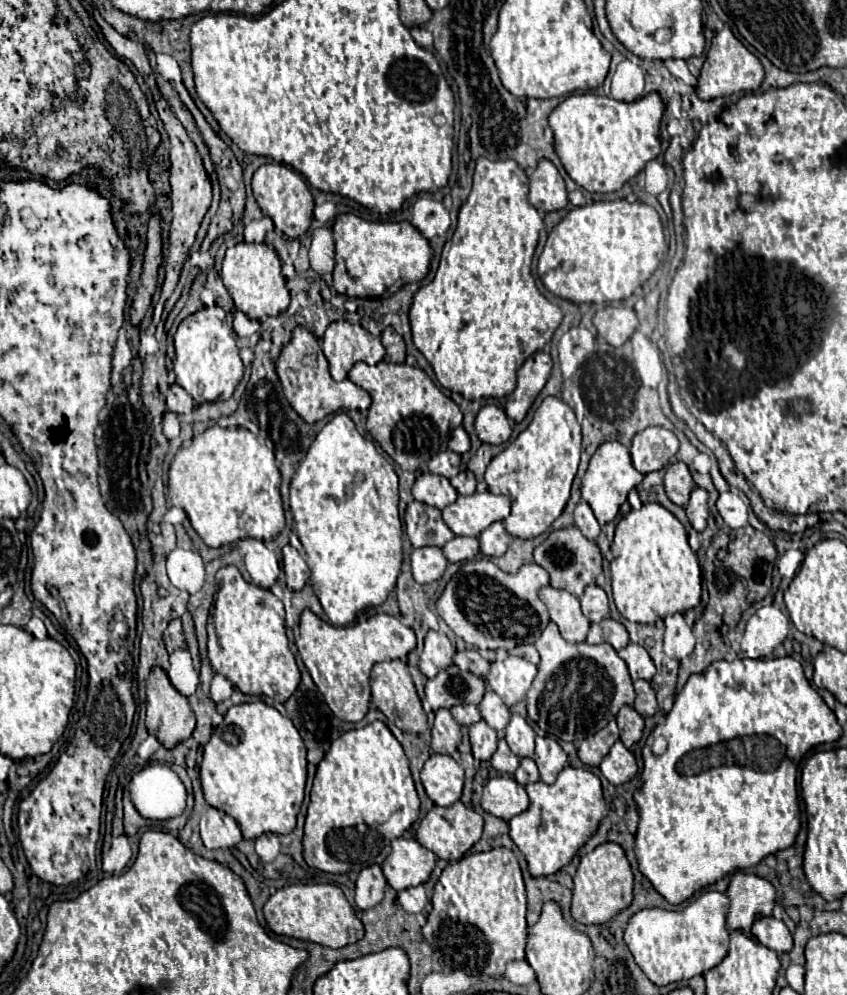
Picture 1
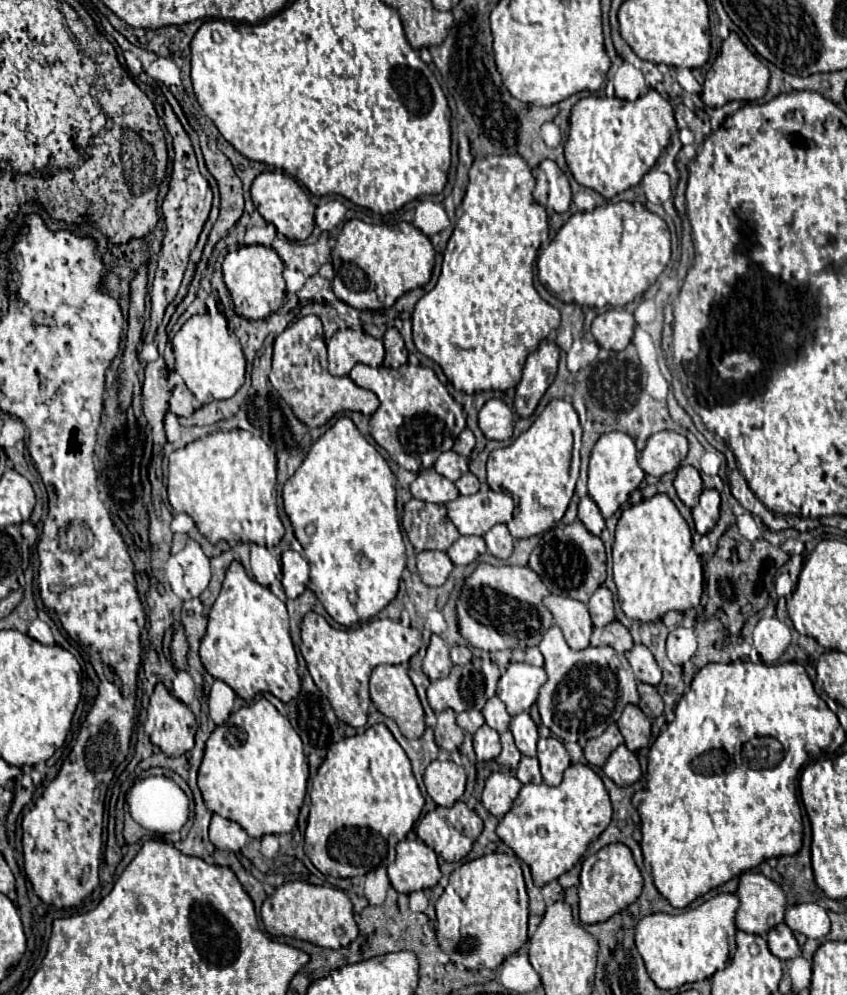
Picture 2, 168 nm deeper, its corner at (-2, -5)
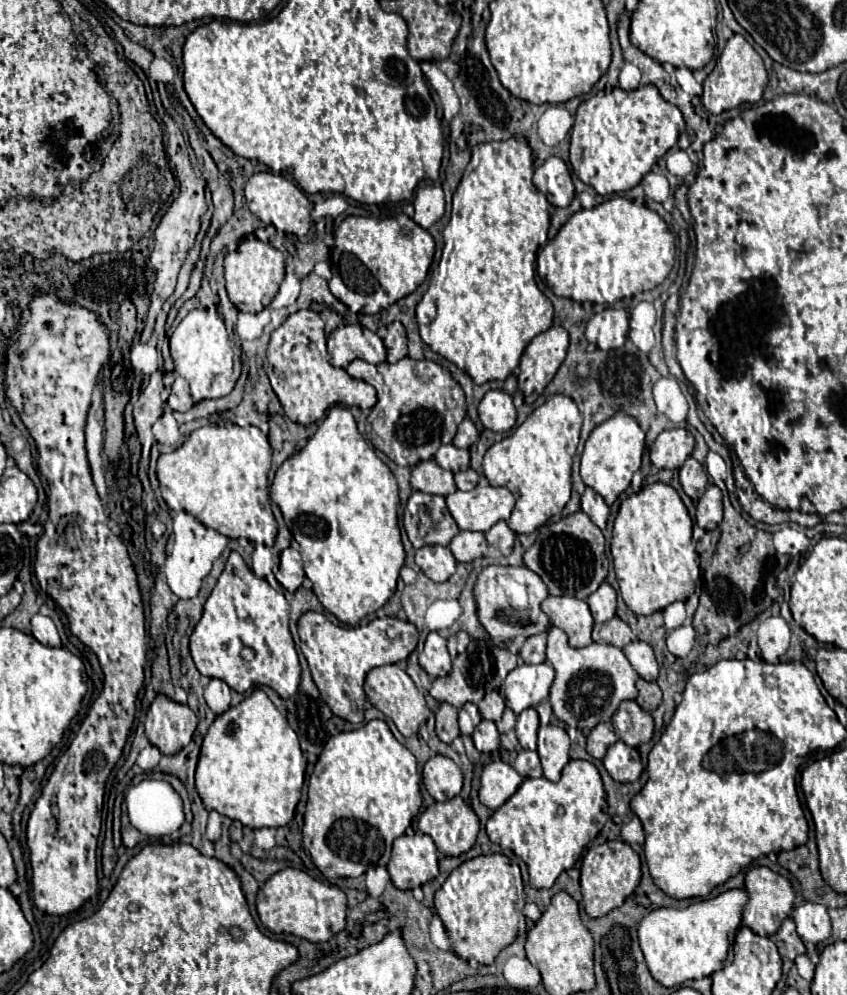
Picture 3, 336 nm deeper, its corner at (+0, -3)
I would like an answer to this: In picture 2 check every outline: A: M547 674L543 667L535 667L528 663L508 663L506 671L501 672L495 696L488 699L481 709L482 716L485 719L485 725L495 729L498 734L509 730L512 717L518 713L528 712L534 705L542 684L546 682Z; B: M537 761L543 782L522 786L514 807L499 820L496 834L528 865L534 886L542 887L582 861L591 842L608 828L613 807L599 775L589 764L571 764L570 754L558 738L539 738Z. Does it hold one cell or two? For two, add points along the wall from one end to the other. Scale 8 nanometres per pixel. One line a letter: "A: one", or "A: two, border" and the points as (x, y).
A: two, border (495, 696), (503, 702), (511, 717)
B: two, border (571, 764), (562, 773), (561, 780), (557, 785), (549, 786), (542, 782)

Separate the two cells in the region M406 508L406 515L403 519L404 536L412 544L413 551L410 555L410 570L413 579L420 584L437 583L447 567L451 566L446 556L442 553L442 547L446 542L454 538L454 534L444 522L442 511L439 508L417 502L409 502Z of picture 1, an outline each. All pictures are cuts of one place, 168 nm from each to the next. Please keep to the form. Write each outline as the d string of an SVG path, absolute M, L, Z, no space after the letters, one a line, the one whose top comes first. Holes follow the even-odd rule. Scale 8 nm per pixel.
M409 502L403 519L404 536L409 539L413 549L423 546L444 547L446 542L454 538L454 534L444 522L439 508L417 502Z
M423 546L411 551L409 568L413 579L420 584L437 583L449 566L442 549L437 546Z

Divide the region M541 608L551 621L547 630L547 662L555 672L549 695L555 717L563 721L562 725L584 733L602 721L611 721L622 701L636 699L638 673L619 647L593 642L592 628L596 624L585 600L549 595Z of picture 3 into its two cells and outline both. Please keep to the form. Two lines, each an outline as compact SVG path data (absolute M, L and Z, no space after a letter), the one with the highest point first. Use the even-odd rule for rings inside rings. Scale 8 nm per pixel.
M549 595L541 608L551 621L551 626L562 629L569 637L569 645L584 648L591 645L594 618L585 600L570 596Z
M549 626L547 632L547 662L555 672L549 703L562 725L586 733L602 721L611 721L622 701L636 699L639 675L623 650L603 642L575 648L569 645L569 637L562 629Z

